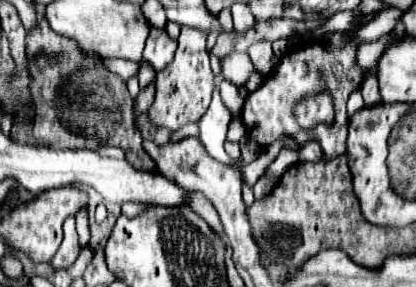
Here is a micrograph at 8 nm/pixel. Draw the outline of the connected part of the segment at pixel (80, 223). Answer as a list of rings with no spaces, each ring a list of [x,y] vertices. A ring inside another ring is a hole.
[[[84,209],[76,217],[76,231],[78,231],[78,237],[80,237],[80,247],[86,249],[88,239],[90,239],[90,227],[88,227],[88,211],[84,211]]]

